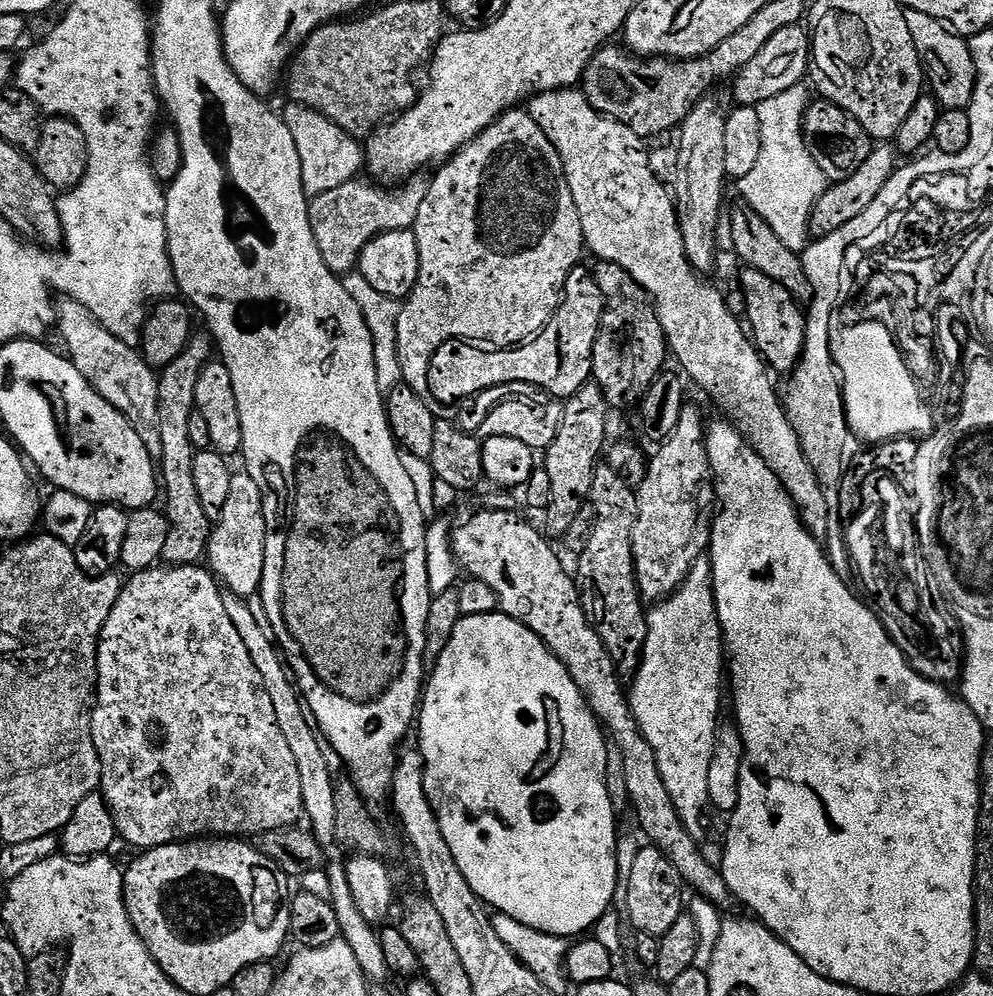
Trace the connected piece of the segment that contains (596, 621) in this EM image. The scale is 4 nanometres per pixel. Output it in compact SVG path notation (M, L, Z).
M604 462L597 467L594 474L590 504L596 510L596 525L590 534L590 542L586 542L586 550L579 553L580 565L577 566L576 572L574 568L574 579L577 588L580 589L580 601L586 618L596 627L596 633L602 638L610 658L614 658L621 677L632 678L640 668L640 659L644 657L648 633L646 604L636 581L636 563L632 549L634 522L638 518L636 493L626 482L622 482L622 478L618 478L618 474L614 474L614 470L608 463Z

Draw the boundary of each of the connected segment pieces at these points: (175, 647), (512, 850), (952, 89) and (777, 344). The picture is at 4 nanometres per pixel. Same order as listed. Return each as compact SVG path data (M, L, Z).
M177 564L175 566L147 568L145 572L133 572L127 578L129 580L126 580L126 583L120 589L118 602L114 602L114 610L110 610L110 618L106 618L106 626L102 626L102 634L96 646L96 703L92 709L92 737L94 738L94 746L98 750L98 758L102 762L100 788L104 800L112 811L117 833L126 843L133 844L136 850L147 850L163 844L184 842L189 838L204 838L209 834L215 834L220 838L252 838L261 832L295 825L299 821L296 819L301 819L304 810L302 778L298 778L298 762L294 762L294 754L290 751L290 746L282 735L281 727L278 726L278 717L274 714L274 702L270 702L270 694L266 694L266 682L262 682L262 674L258 674L258 666L254 666L254 658L250 658L250 650L246 650L246 642L242 642L242 637L239 636L238 629L234 627L234 622L230 622L230 614L226 614L222 588L215 575L204 566Z
M494 611L477 616L461 616L446 650L431 665L422 693L422 703L418 713L418 747L424 756L424 785L428 801L436 811L438 826L442 826L442 838L458 862L458 870L470 882L470 890L489 909L497 908L504 916L513 916L520 922L565 938L576 938L587 930L595 929L599 919L613 907L616 890L616 841L618 813L610 802L610 790L606 782L608 746L605 729L592 713L580 687L570 678L566 666L544 645L522 622L510 618L505 612Z
M904 8L904 17L906 26L910 26L910 38L914 38L914 46L918 50L920 65L924 67L931 95L935 96L941 109L967 109L972 103L972 95L976 89L976 67L968 40L959 32L953 32L938 18L930 18L930 14L922 14L922 10Z
M745 267L743 271L738 288L745 294L746 324L750 329L752 343L773 373L791 373L804 355L808 325L805 309L796 303L790 290L786 290L786 286L778 286L774 278L766 278L766 274L749 267Z

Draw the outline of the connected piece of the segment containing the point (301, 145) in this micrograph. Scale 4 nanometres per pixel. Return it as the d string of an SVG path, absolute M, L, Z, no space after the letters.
M292 102L289 105L288 109L283 109L282 115L286 126L290 126L290 134L294 134L294 146L298 146L298 158L302 163L303 190L307 196L311 198L324 194L355 179L359 173L357 171L363 169L366 160L366 152L361 141L334 122L330 122L330 118L326 118L321 112L315 112L305 104Z

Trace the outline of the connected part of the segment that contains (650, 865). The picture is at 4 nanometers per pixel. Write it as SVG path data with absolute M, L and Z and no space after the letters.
M653 844L643 845L638 857L634 863L632 875L630 875L628 900L627 900L627 917L631 918L636 929L640 930L643 935L662 937L674 926L674 922L684 914L686 908L686 896L684 900L684 888L686 889L686 882L673 862L659 847Z

